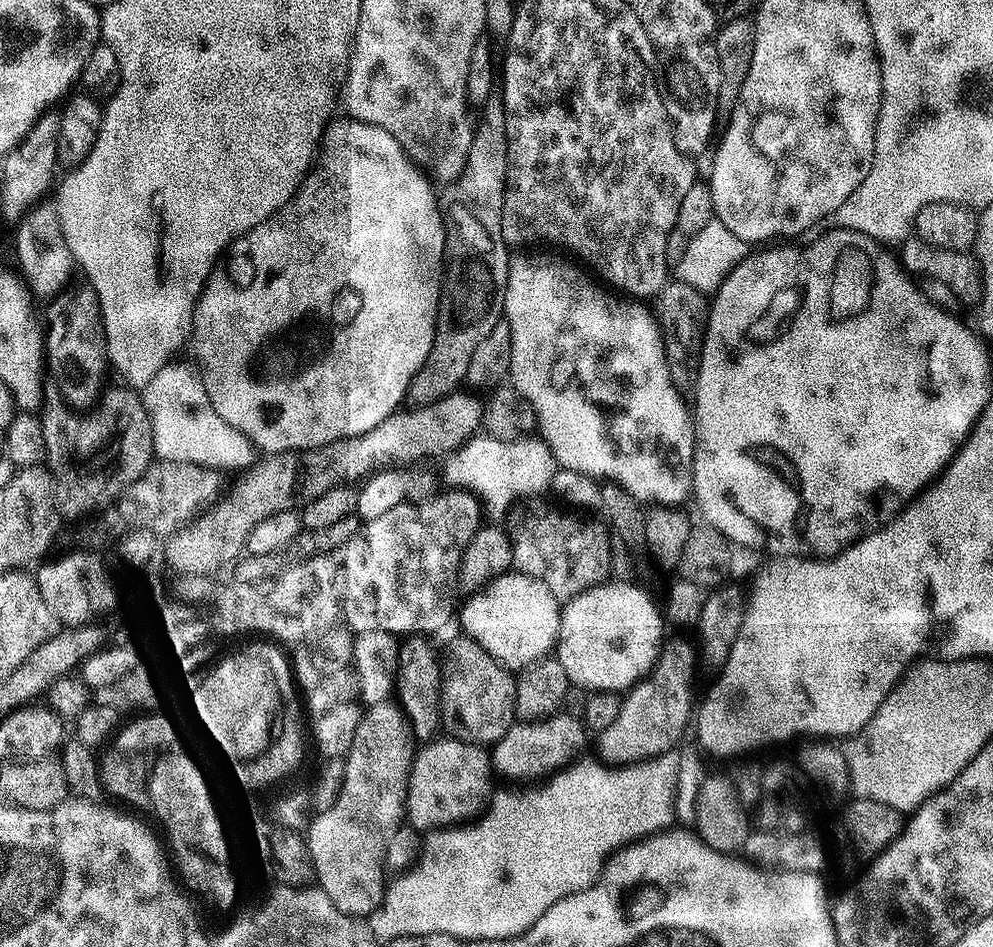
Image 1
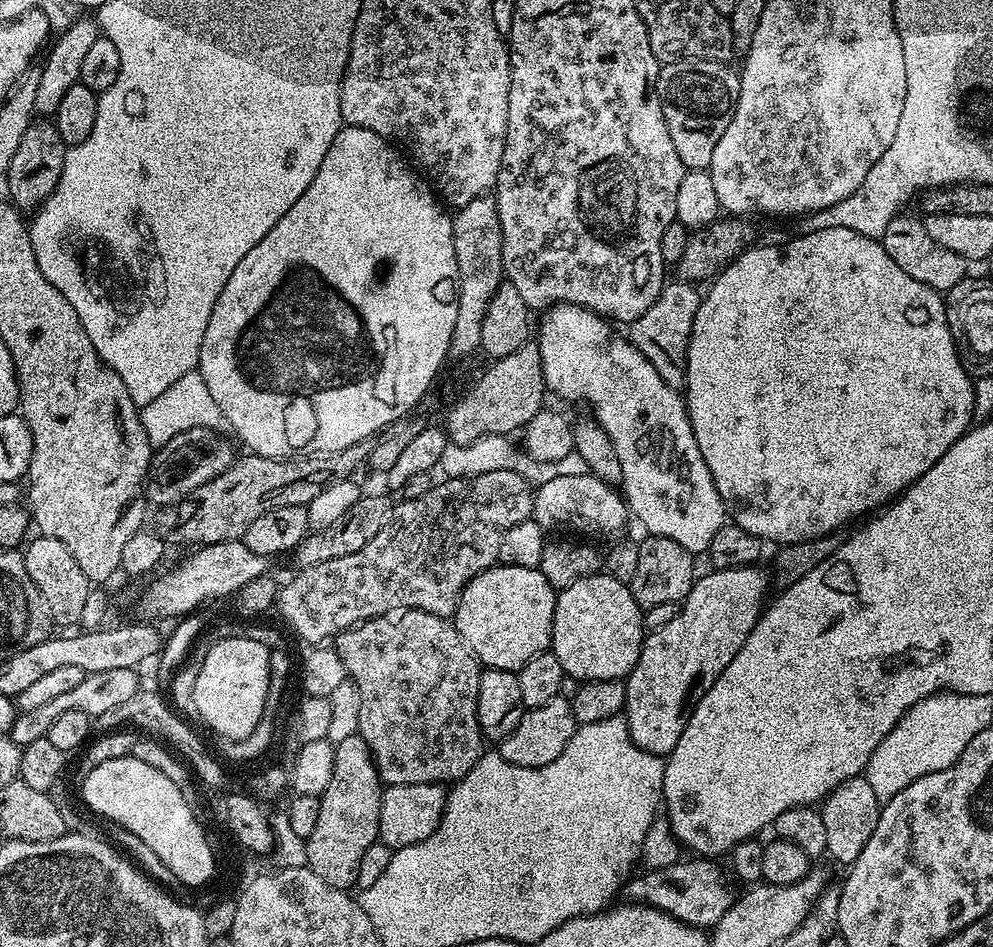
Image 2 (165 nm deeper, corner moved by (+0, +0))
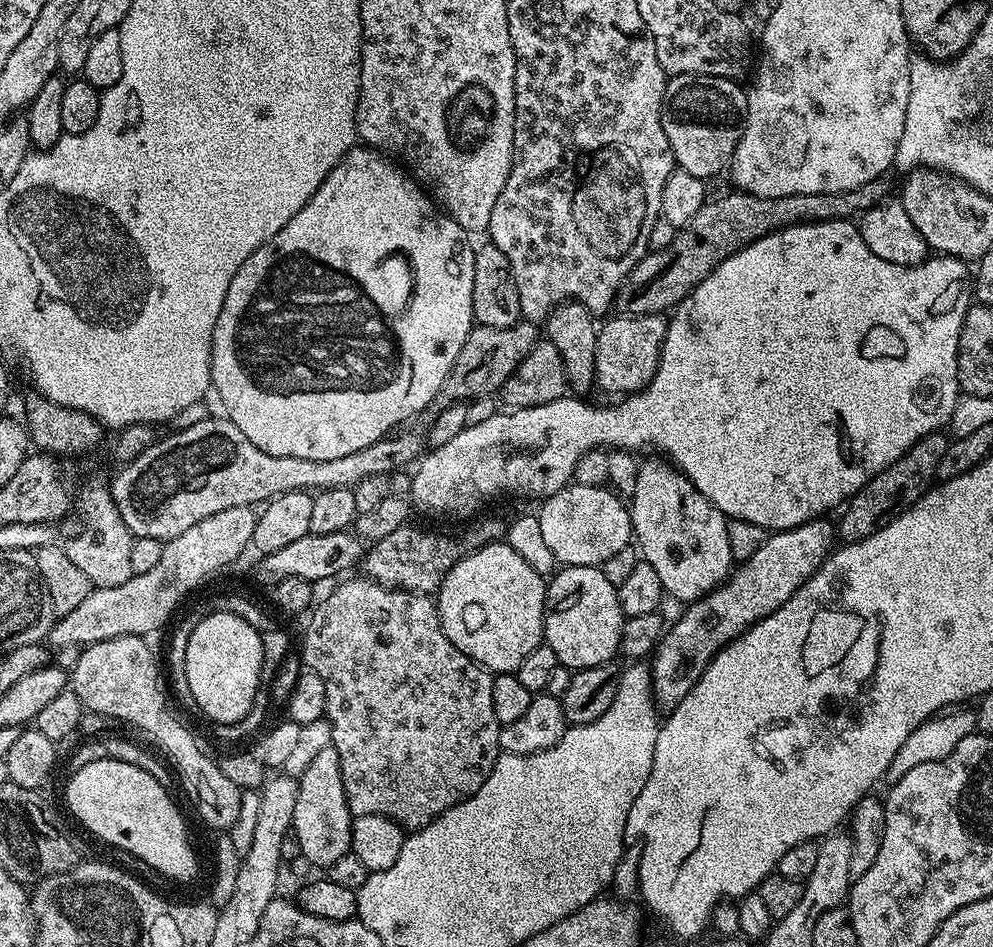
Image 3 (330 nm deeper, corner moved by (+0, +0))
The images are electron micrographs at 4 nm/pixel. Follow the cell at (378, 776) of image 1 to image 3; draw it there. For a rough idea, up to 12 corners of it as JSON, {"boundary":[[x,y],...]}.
{"boundary":[[338,750],[298,777],[291,835],[328,870],[350,852],[353,819]]}

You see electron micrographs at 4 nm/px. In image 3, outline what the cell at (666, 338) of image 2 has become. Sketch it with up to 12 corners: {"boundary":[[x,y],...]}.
{"boundary":[[663,315],[599,325],[595,387],[640,392],[654,378]]}

